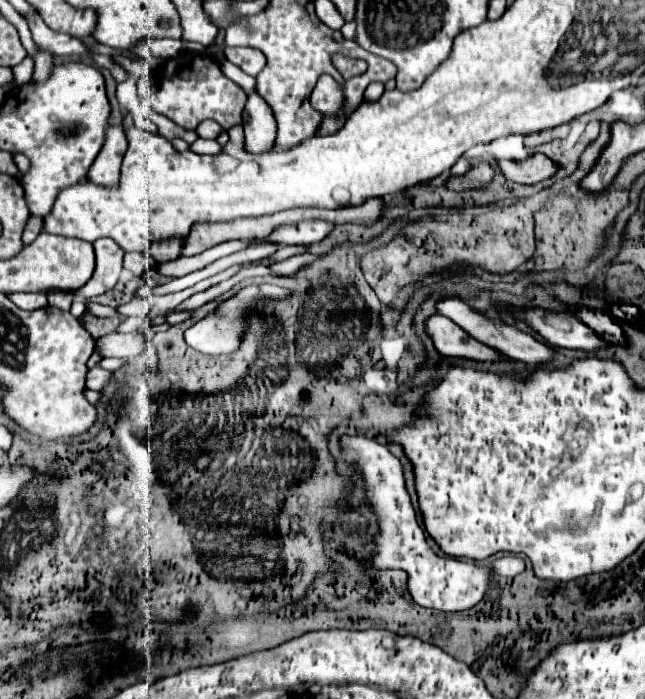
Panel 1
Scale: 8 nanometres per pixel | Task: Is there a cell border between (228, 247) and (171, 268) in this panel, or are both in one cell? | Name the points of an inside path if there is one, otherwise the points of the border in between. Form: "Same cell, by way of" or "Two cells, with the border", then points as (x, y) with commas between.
Same cell, by way of (199, 263)

